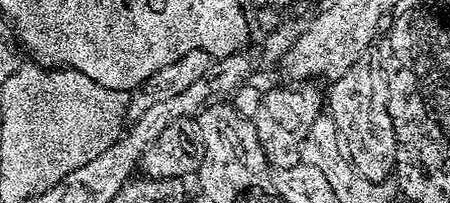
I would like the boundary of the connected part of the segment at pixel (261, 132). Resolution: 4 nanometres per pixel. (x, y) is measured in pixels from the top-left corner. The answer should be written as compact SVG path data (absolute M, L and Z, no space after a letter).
M311 81L299 84L284 84L273 90L265 89L261 96L258 112L252 118L254 128L258 132L258 140L262 144L262 152L268 158L269 167L276 170L289 170L301 165L304 152L304 141L310 136L310 128L314 128L314 120L322 117L326 106L326 98L320 94L319 85Z

